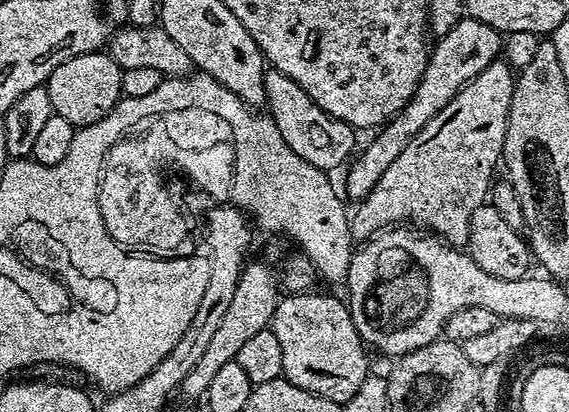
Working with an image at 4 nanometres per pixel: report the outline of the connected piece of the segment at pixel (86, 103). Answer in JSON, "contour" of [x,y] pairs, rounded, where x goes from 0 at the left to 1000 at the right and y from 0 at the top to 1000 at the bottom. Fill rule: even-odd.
{"contour":[[[185,121],[151,124],[144,133],[135,133],[105,158],[98,158],[98,167],[77,204],[84,216],[84,235],[91,235],[95,277],[112,284],[112,294],[120,294],[134,313],[162,303],[162,294],[176,294],[176,284],[197,274],[197,265],[206,255],[207,243],[216,238],[214,177],[214,165],[204,158],[200,141]]]}

